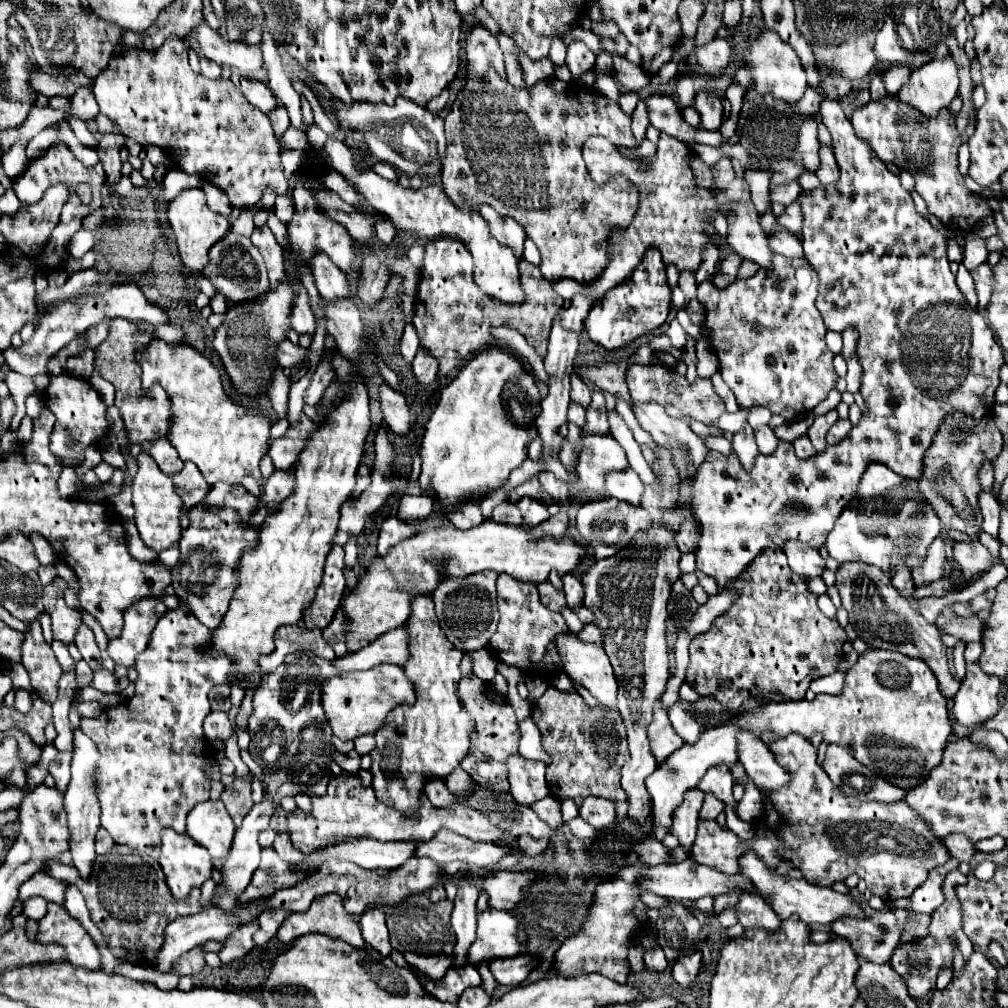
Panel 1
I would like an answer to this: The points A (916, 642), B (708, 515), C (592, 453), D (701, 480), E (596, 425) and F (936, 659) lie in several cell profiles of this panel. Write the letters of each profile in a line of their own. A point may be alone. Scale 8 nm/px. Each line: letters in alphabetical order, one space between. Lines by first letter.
A F
B D
C
E

